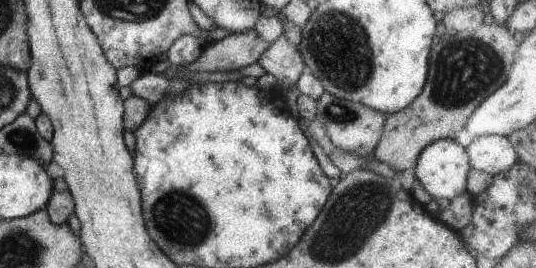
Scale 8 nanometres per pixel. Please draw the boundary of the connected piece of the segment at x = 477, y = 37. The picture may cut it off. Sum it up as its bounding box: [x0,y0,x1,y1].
[373,22,519,172]

